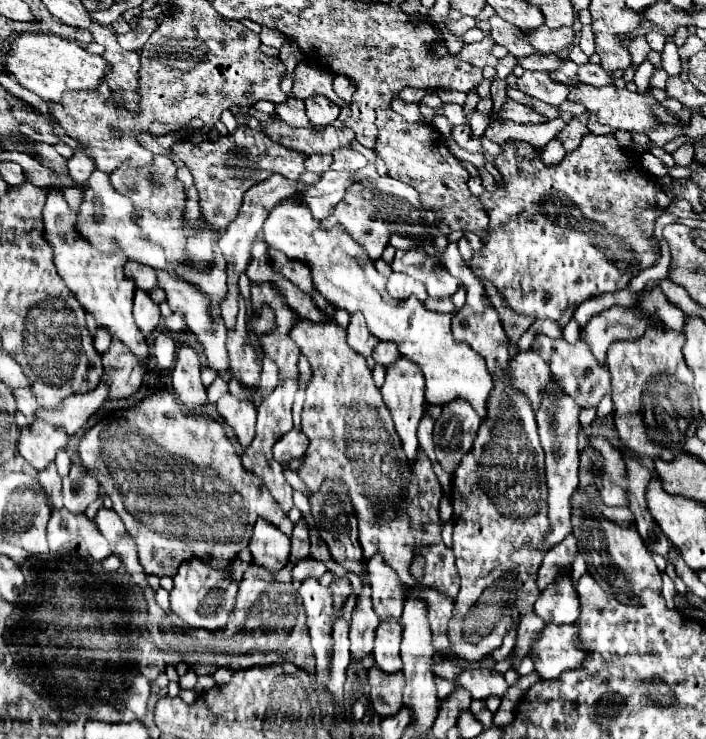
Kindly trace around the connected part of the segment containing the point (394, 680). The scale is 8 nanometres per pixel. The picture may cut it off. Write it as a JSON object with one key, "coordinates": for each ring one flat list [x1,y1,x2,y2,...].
{"coordinates":[[377,665,369,669,369,685,371,685,371,703,377,715,389,717,395,715,403,707,403,673,385,673]]}

